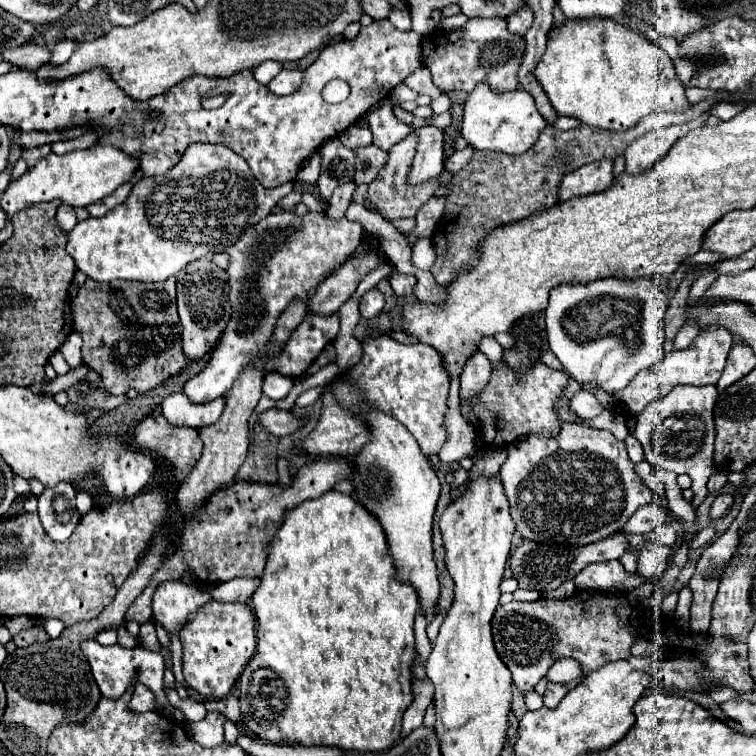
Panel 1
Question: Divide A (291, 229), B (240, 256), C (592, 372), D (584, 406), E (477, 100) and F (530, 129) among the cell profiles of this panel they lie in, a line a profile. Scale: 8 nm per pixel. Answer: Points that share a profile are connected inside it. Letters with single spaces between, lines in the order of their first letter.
A B
C
D
E F

